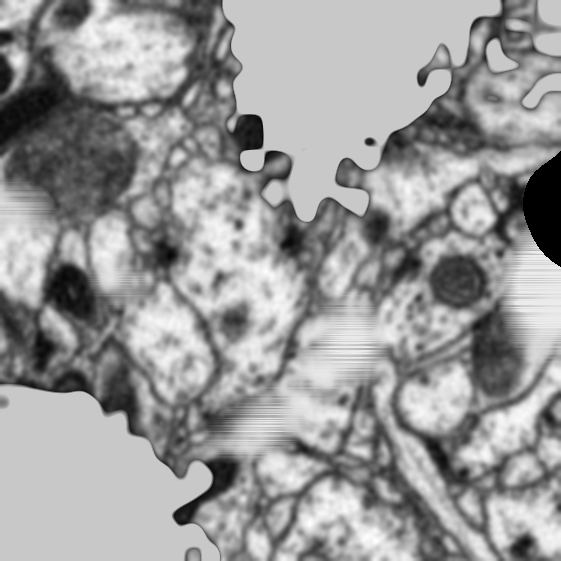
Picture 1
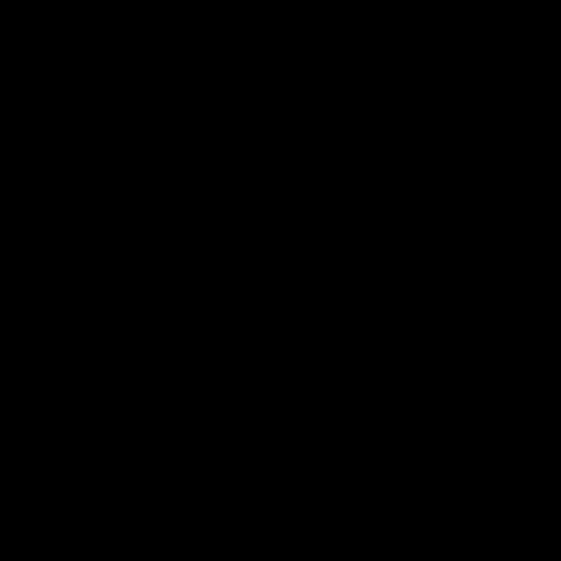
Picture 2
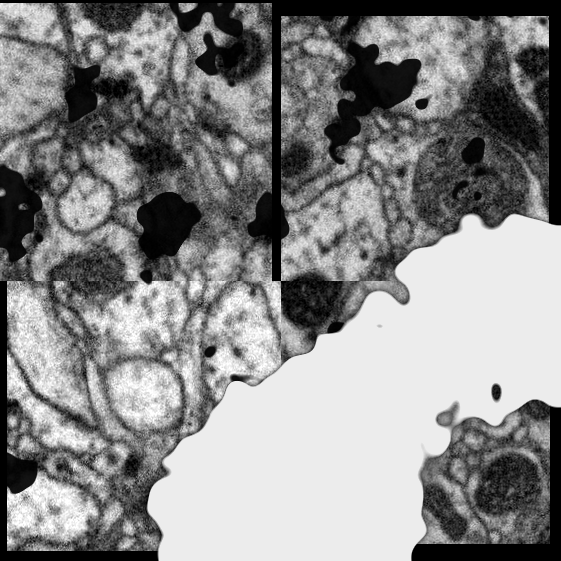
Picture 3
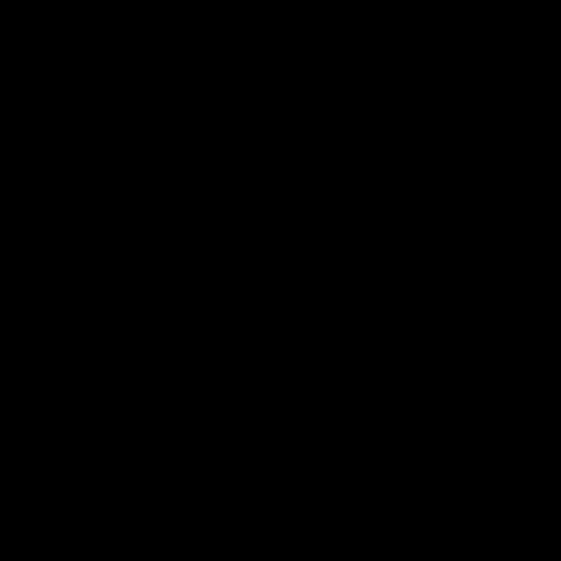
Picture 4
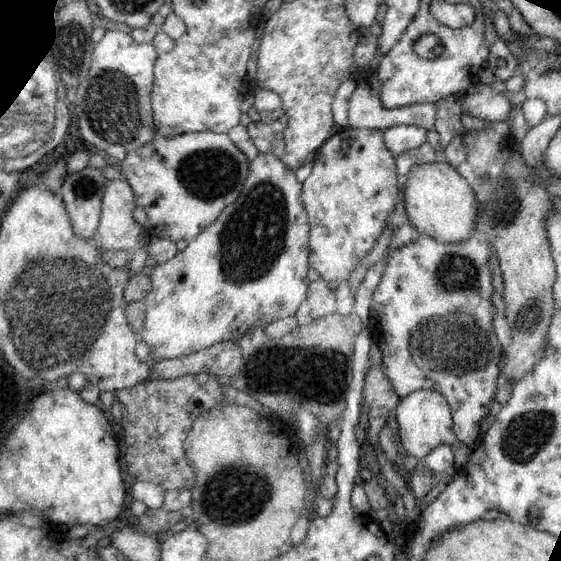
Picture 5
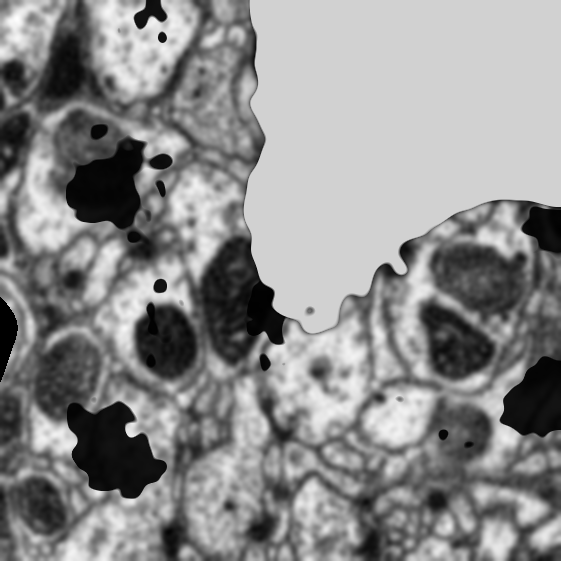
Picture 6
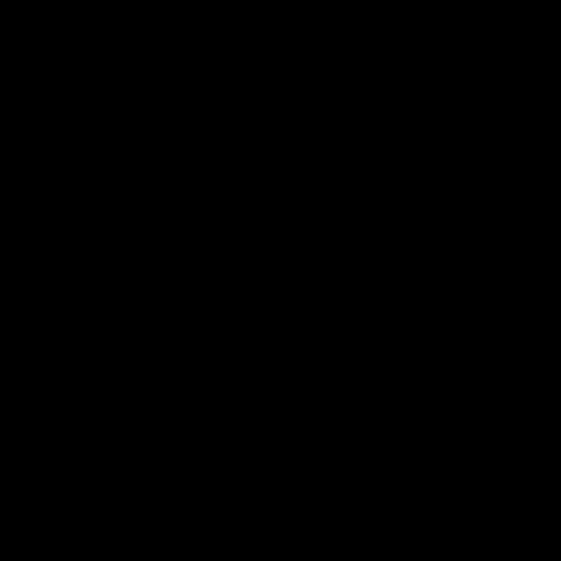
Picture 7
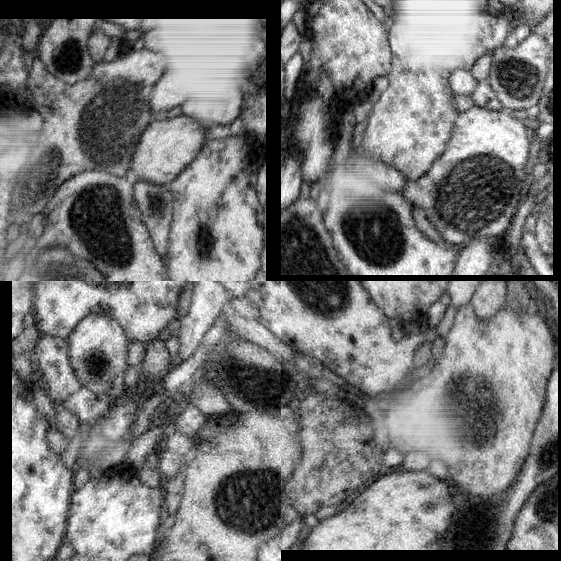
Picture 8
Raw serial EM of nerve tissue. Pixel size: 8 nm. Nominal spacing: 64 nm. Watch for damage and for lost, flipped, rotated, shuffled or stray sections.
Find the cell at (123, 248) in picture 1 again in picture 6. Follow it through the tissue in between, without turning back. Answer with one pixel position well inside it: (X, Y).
(103, 273)

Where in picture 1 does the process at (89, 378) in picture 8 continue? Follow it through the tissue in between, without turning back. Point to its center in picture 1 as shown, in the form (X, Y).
(470, 210)

